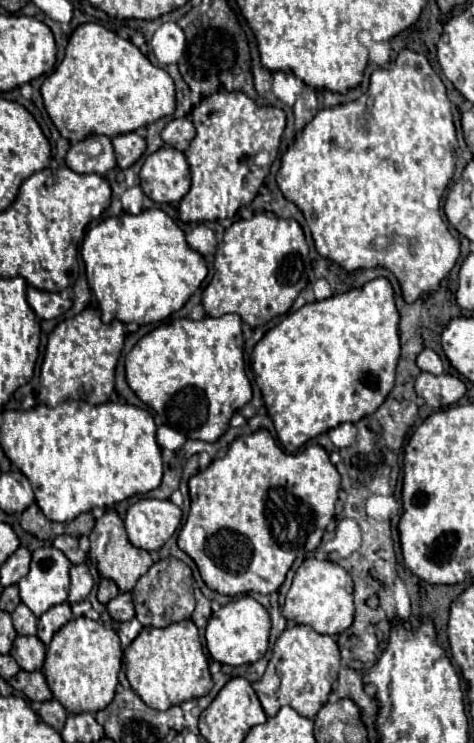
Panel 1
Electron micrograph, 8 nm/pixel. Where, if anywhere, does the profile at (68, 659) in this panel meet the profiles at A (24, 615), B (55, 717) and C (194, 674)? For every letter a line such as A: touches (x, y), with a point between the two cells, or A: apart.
A: apart
B: touches (61, 704)
C: touches (123, 659)

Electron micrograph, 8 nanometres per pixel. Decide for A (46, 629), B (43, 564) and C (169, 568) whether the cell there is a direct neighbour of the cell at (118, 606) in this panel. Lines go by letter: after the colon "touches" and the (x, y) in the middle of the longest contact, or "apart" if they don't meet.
A: apart
B: apart
C: touches (133, 604)

